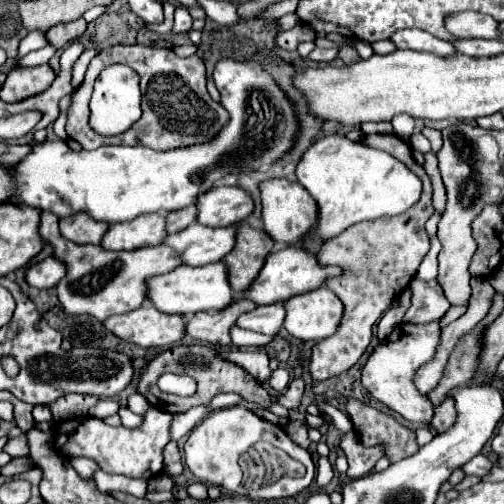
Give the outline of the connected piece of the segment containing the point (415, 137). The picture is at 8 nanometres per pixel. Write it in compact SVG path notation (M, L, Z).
M414 133L410 137L410 145L413 150L417 150L423 154L431 150L430 142L421 133Z

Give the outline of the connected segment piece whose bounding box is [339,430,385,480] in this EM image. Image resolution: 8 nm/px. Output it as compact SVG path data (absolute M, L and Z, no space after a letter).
M353 430L341 434L339 446L345 450L345 456L347 456L347 462L349 462L347 476L351 480L363 478L369 472L373 472L375 462L385 456L385 444L377 444L373 448L361 448L359 436Z

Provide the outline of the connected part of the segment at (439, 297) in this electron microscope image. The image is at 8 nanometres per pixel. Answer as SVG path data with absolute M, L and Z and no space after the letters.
M415 278L411 282L413 300L411 308L405 314L405 322L409 324L429 324L439 320L449 310L449 300L445 300L445 294L441 292L441 286L437 280L419 280Z

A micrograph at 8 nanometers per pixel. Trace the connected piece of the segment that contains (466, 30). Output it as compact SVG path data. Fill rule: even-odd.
M479 12L453 14L447 20L447 28L457 38L493 38L493 40L501 40L499 22L493 16L479 14Z

